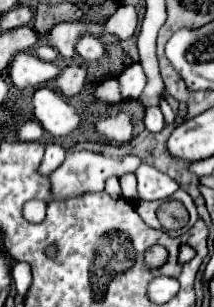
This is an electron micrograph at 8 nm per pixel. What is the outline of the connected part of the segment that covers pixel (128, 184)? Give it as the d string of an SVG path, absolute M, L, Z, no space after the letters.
M128 173L120 179L120 185L122 185L122 193L126 199L130 201L138 201L138 191L136 191L136 177L134 173Z

